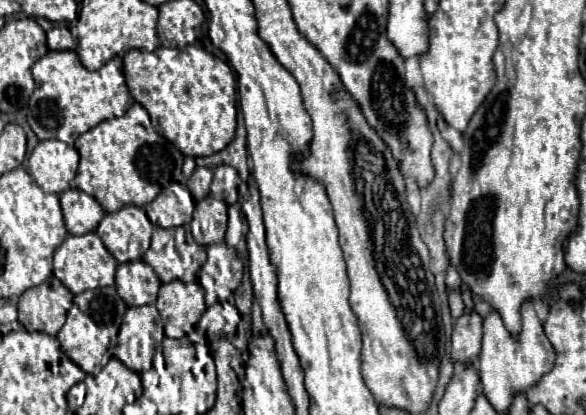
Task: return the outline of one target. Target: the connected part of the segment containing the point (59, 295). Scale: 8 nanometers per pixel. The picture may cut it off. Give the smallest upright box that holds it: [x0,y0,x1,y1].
[19,277,73,335]

